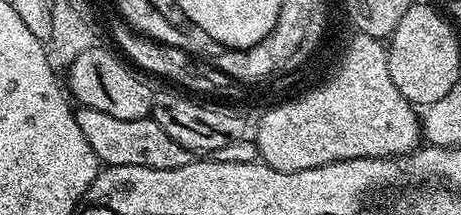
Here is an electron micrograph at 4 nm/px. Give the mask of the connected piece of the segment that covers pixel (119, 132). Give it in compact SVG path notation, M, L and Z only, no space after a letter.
M84 106L77 108L78 124L84 137L88 137L88 145L96 153L99 164L115 167L116 165L144 165L148 169L180 169L180 165L188 165L192 162L192 152L184 145L172 141L164 129L152 117L145 119L133 119L124 121L120 117L108 117L108 113L100 113L100 109L88 109Z

